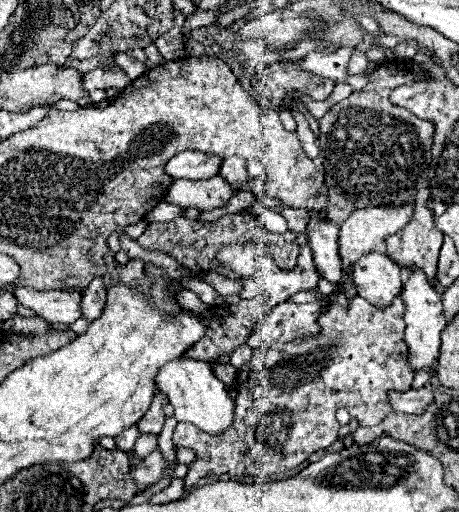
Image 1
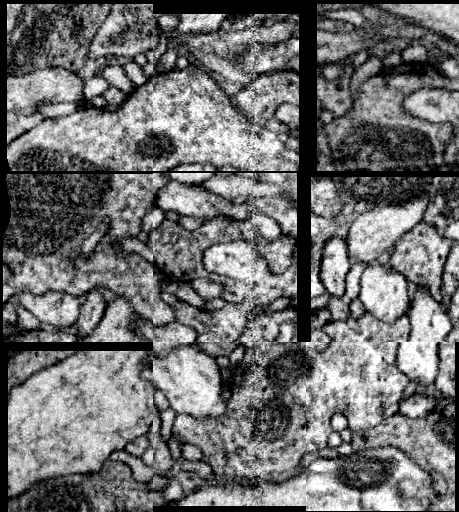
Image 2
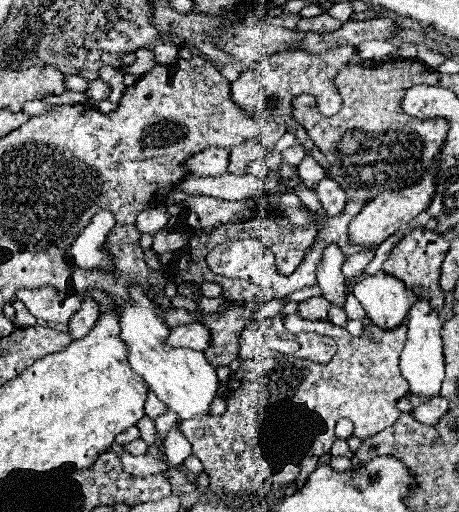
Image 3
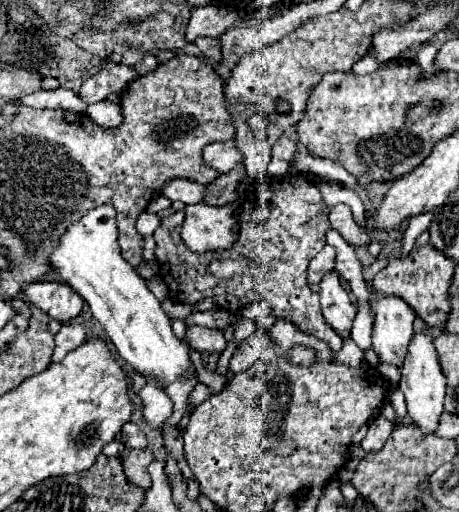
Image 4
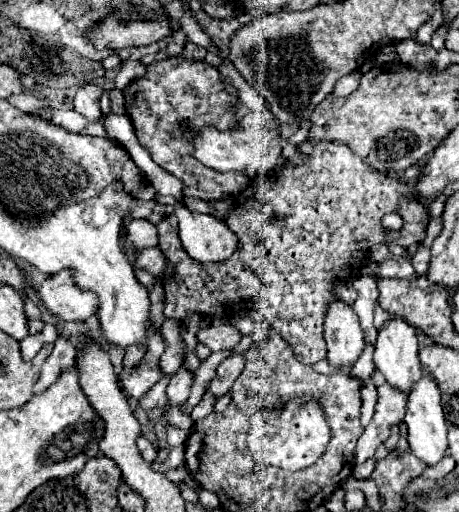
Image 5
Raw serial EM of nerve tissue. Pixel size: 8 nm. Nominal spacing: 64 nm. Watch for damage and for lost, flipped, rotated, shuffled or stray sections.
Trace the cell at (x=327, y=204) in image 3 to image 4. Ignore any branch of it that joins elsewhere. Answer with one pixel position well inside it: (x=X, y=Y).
(x=341, y=218)

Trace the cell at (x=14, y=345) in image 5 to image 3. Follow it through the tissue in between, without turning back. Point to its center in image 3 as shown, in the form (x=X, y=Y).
(x=4, y=359)

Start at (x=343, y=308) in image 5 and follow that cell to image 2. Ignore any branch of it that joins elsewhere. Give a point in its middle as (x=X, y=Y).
(x=335, y=258)

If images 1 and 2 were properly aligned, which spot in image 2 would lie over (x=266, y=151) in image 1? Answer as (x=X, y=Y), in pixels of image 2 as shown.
(x=259, y=164)

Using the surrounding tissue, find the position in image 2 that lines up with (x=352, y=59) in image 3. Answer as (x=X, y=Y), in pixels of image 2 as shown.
(x=362, y=63)

